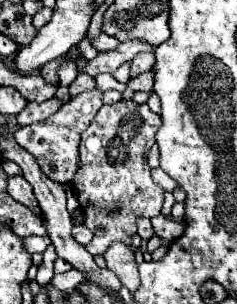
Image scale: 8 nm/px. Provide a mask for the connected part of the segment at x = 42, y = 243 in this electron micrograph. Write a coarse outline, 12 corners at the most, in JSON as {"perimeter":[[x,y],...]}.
{"perimeter":[[49,237],[23,238],[27,252],[43,253],[52,242]]}

